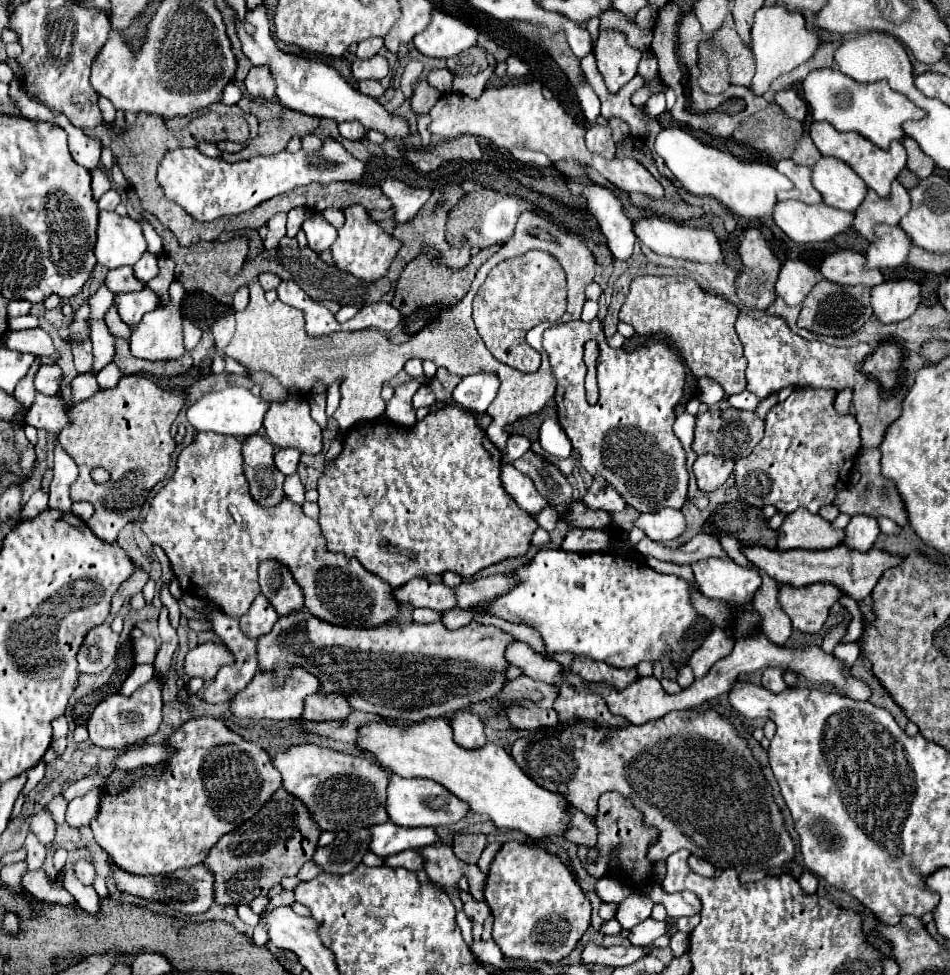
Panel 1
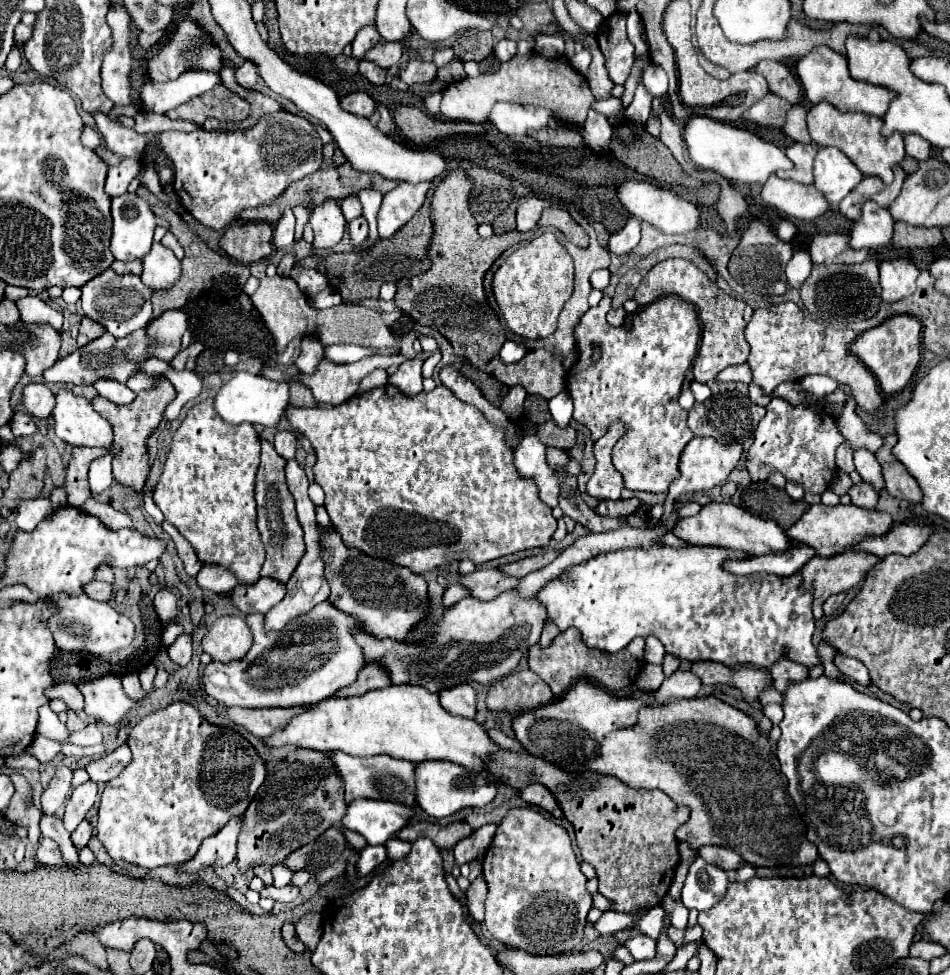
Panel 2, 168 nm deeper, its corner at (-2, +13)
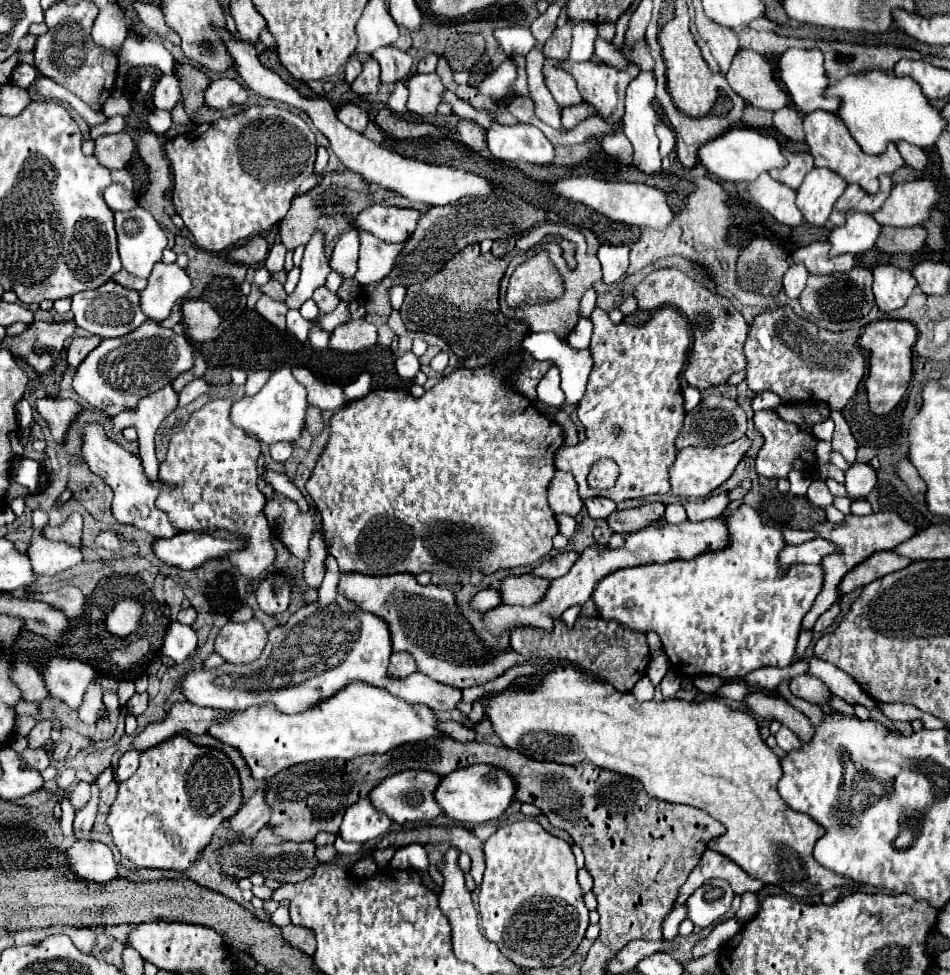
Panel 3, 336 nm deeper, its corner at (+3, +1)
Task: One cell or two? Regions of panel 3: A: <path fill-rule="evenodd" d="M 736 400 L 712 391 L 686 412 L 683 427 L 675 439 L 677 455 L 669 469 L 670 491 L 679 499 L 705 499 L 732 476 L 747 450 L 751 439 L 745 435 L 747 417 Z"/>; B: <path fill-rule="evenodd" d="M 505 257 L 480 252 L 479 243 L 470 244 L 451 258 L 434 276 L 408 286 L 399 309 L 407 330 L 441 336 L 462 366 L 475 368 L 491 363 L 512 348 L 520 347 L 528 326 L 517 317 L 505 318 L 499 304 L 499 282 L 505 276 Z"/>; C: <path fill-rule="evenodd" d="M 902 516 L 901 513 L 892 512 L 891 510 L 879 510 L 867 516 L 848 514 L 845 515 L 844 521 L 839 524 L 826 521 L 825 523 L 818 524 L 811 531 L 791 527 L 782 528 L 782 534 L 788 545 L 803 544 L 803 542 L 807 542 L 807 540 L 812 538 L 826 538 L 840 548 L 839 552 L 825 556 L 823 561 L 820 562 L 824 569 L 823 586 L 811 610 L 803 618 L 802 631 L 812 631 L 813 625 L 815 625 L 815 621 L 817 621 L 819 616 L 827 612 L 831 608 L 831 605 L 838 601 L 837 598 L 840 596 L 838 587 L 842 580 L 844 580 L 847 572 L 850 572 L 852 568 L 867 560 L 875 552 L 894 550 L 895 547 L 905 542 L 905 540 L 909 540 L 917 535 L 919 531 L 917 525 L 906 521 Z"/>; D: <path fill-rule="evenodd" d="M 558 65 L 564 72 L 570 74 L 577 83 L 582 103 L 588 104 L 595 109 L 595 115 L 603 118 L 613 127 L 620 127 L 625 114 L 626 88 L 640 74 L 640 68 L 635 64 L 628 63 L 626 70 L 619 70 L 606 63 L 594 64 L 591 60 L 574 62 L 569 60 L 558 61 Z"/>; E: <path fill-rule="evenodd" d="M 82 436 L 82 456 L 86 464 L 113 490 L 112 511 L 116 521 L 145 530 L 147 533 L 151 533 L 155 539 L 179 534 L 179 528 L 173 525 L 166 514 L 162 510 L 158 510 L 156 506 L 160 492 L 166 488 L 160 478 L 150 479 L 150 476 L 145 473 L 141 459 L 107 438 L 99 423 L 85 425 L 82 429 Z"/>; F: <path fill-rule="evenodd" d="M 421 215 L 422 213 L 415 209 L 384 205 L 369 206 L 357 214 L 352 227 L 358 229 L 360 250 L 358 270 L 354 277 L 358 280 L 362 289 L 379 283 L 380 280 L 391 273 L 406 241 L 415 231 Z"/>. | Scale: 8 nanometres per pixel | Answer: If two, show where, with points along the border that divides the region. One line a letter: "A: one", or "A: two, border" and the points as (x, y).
A: two, border (745, 435), (722, 445), (685, 446), (678, 450)
B: one
C: one
D: one
E: one
F: two, border (358, 231), (368, 231), (383, 240), (393, 243), (400, 240), (405, 241)

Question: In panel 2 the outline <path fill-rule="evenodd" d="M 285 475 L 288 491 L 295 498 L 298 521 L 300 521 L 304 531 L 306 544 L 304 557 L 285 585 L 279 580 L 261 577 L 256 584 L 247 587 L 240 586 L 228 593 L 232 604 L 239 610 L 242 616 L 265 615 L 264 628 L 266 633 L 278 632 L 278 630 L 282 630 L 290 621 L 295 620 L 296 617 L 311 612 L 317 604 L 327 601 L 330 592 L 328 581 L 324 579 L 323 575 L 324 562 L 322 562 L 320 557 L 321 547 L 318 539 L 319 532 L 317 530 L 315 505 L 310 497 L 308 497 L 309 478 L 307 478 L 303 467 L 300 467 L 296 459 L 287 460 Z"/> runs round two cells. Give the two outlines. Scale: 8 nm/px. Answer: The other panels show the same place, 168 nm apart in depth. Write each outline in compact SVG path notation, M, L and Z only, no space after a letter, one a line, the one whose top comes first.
M296 459L287 460L285 475L288 491L295 498L297 518L304 531L306 552L294 571L294 574L292 574L290 580L285 584L284 598L265 615L264 628L266 633L278 632L278 630L282 630L290 621L295 620L296 617L311 612L317 604L327 601L330 592L328 581L324 579L323 575L324 562L322 562L320 557L321 547L318 539L319 532L317 530L315 505L310 497L308 497L309 478L307 478L303 467L300 467Z
M261 577L256 584L234 588L228 595L242 616L266 615L284 598L285 585L279 580Z

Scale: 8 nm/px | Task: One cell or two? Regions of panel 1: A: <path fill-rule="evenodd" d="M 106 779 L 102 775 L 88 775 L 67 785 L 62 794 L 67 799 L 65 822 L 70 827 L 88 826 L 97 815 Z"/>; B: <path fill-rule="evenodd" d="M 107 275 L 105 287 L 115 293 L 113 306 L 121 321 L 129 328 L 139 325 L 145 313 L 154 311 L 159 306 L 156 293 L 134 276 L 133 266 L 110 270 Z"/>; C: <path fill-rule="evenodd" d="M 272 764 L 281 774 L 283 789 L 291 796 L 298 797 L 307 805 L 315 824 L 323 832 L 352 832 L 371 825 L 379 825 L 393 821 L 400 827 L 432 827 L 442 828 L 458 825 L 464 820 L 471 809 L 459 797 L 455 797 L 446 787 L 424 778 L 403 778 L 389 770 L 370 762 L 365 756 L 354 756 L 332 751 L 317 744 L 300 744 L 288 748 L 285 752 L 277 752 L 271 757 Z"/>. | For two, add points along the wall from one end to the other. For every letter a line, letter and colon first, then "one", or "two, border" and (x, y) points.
A: two, border (102, 789), (96, 787), (74, 797), (68, 802)
B: two, border (144, 286), (139, 290), (129, 290), (115, 294)
C: two, border (391, 773), (386, 785), (386, 812), (389, 820)

